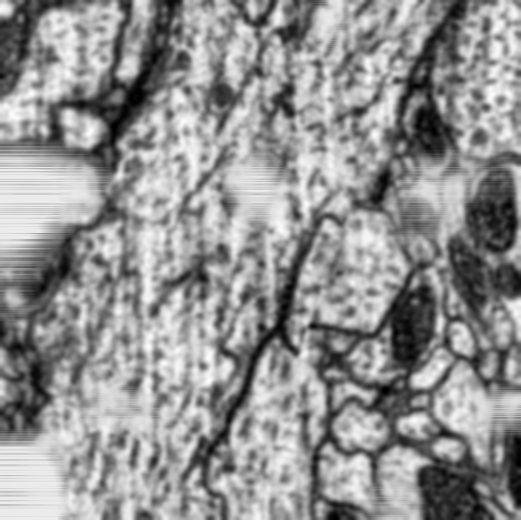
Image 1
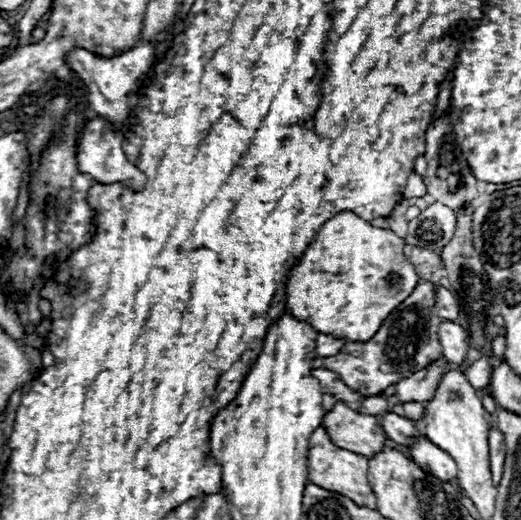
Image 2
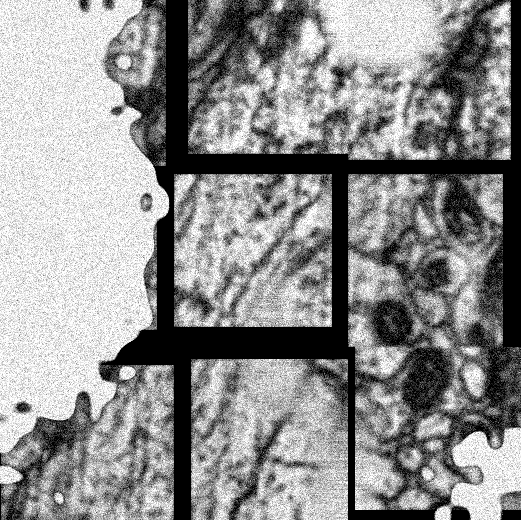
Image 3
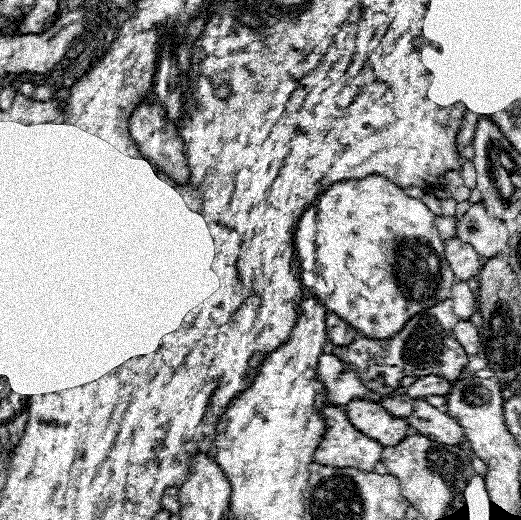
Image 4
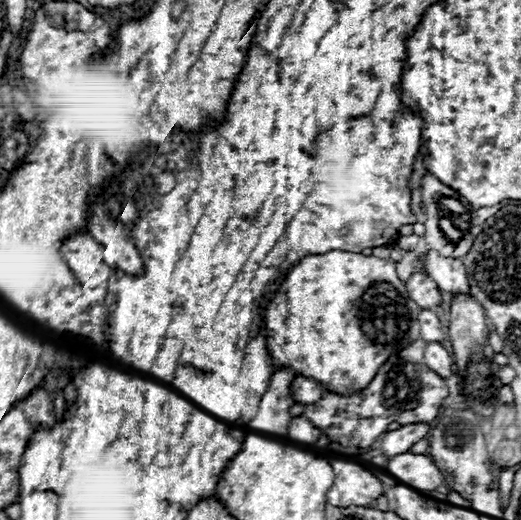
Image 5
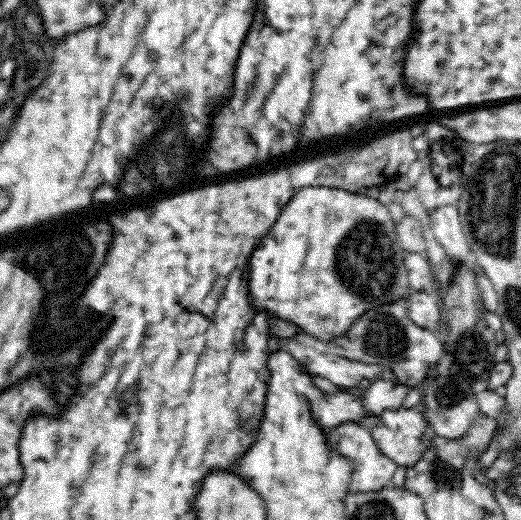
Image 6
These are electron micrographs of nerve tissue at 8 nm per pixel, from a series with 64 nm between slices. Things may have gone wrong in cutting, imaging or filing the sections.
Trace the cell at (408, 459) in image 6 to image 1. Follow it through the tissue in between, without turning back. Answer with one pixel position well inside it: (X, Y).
(354, 429)

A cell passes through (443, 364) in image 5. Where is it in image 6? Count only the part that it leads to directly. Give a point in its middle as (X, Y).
(424, 312)

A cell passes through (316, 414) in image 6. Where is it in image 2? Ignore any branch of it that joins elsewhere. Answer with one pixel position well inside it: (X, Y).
(333, 390)

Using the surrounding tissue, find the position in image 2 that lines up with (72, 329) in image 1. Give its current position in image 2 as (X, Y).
(86, 289)

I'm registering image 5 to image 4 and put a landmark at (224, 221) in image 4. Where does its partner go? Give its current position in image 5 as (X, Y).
(176, 301)

